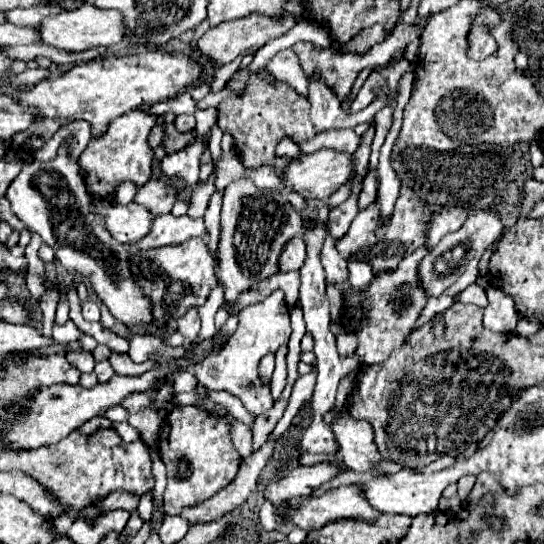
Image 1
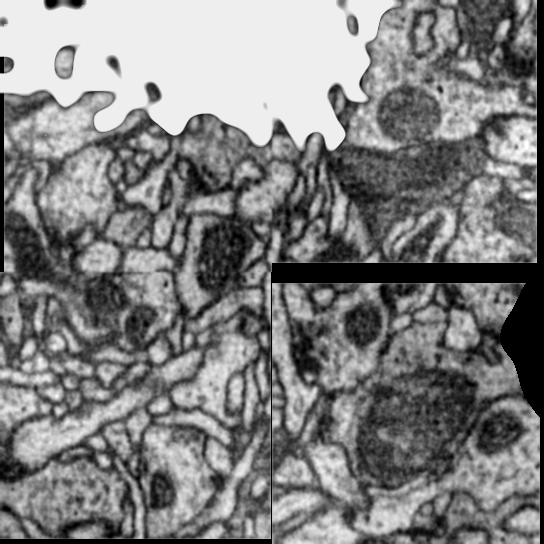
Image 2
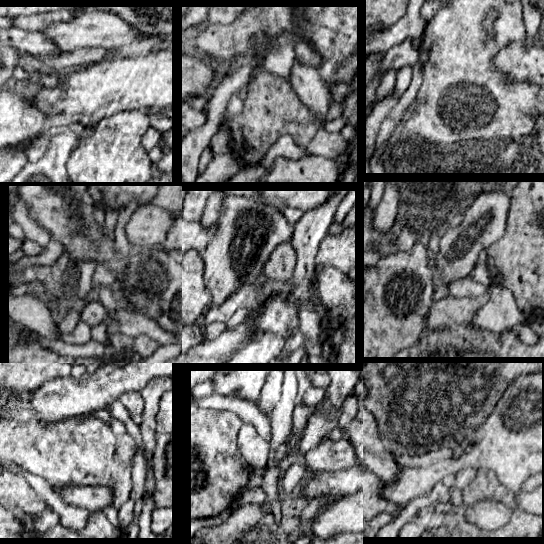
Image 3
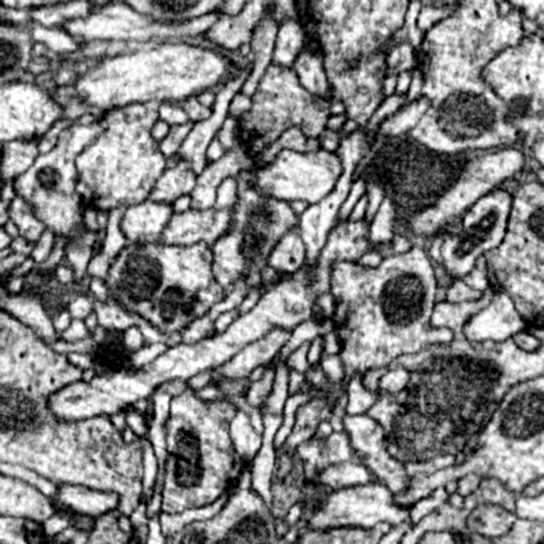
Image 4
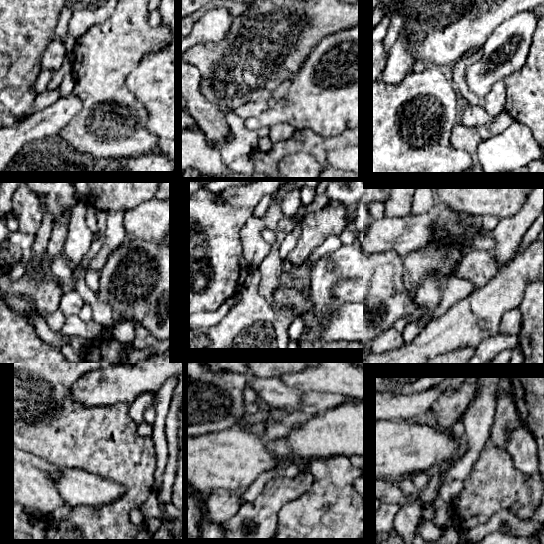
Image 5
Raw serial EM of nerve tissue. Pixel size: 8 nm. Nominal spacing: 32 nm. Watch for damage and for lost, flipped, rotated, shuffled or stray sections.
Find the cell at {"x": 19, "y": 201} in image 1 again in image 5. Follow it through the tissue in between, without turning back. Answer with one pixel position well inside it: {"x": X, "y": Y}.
{"x": 253, "y": 529}

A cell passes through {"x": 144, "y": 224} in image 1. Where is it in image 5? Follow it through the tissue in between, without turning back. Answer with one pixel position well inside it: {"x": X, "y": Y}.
{"x": 153, "y": 221}

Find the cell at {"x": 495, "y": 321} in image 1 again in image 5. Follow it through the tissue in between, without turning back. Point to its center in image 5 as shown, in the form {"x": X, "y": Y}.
{"x": 517, "y": 147}

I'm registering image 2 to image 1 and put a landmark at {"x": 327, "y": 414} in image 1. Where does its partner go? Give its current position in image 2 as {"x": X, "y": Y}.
{"x": 298, "y": 443}

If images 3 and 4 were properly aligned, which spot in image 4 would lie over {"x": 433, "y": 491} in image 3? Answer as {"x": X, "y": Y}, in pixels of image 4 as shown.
{"x": 435, "y": 499}

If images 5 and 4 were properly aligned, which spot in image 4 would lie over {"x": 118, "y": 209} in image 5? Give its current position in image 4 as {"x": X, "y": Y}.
{"x": 118, "y": 210}

